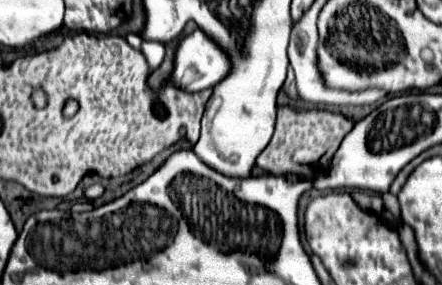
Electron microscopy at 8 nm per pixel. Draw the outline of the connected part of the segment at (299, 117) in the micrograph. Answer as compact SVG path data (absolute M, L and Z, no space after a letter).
M283 105L277 109L277 125L273 139L257 157L257 165L271 175L295 173L305 179L315 179L331 161L341 139L353 129L353 121L341 113L321 109L293 109Z

